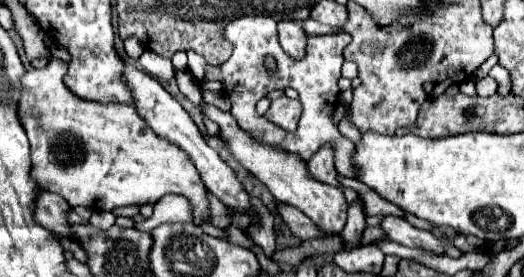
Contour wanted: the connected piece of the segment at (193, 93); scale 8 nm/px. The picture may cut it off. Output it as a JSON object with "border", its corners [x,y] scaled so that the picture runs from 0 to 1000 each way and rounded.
{"border":[[[334,245],[334,289],[338,289],[338,310],[342,325],[353,339],[353,354],[361,368],[368,368],[372,383],[387,383],[391,361],[387,361],[387,339],[384,339],[384,318],[380,318],[380,296],[376,289],[365,289],[365,267],[357,260],[357,245]]]}

